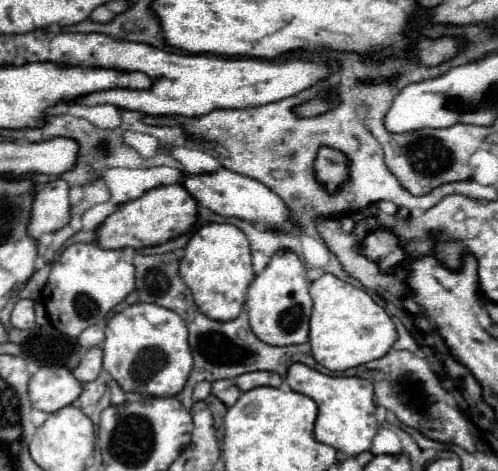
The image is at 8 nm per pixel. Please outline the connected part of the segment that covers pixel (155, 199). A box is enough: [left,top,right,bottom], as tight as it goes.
[97,184,197,248]

